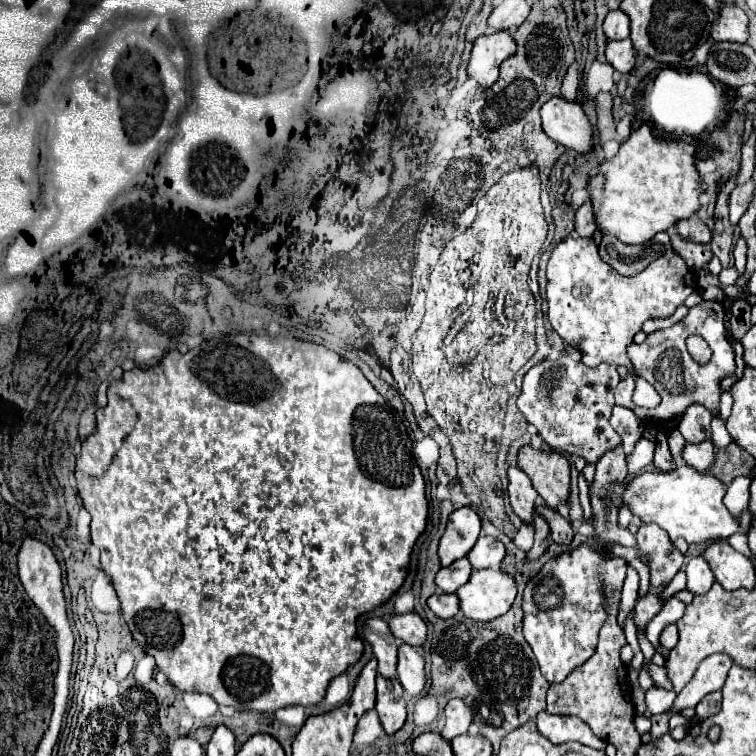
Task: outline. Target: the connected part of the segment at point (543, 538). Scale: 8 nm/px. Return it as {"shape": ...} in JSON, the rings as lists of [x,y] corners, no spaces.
{"shape":[[[535,515],[533,527],[535,527],[535,543],[533,543],[533,549],[527,553],[527,561],[539,559],[539,557],[547,551],[547,547],[549,547],[549,543],[551,543],[551,541],[549,541],[549,525],[545,523],[543,517]]]}

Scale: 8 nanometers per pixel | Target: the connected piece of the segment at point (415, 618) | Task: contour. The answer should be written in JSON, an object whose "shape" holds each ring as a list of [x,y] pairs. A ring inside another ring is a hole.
{"shape":[[[395,613],[389,619],[389,629],[399,641],[409,645],[423,645],[427,635],[427,625],[417,613]]]}

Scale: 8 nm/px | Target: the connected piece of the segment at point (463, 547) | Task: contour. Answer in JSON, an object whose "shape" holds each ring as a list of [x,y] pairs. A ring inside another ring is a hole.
{"shape":[[[471,507],[455,509],[449,515],[445,533],[437,547],[441,565],[447,567],[453,561],[465,557],[471,551],[471,547],[475,545],[479,531],[481,531],[481,521],[479,521],[479,515]]]}

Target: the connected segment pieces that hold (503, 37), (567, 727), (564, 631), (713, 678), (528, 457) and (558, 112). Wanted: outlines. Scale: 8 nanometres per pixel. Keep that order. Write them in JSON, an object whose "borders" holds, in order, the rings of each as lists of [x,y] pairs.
{"borders":[[[[497,31],[497,33],[491,33],[487,37],[485,35],[477,37],[473,43],[473,51],[471,51],[469,67],[467,67],[469,79],[475,79],[481,89],[489,89],[499,79],[499,65],[513,53],[515,53],[515,41],[507,31]]],[[[541,711],[541,715],[535,717],[539,733],[549,739],[551,743],[563,743],[563,741],[579,741],[583,745],[595,747],[595,749],[605,749],[605,741],[593,735],[589,731],[587,723],[575,717],[561,717],[561,715],[549,715],[547,711]]],[[[581,543],[569,553],[553,555],[527,583],[523,593],[523,635],[549,683],[561,683],[575,667],[593,655],[601,623],[607,615],[605,601],[613,591],[623,589],[625,575],[627,561],[623,557],[605,555]]],[[[725,653],[709,655],[705,661],[701,661],[691,683],[685,685],[685,689],[677,695],[669,715],[681,713],[687,707],[695,707],[707,693],[721,689],[725,685],[725,679],[727,679],[731,665],[733,665],[733,661]]],[[[525,445],[517,453],[517,465],[531,477],[547,507],[557,509],[559,503],[569,499],[569,461],[563,455]]],[[[551,97],[541,107],[541,119],[543,131],[555,143],[579,153],[591,151],[593,129],[579,103],[565,101],[563,97]]]]}

